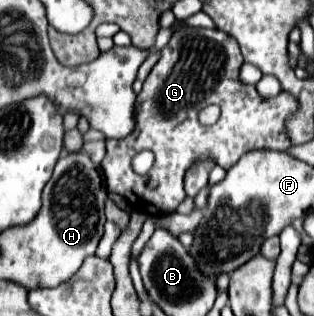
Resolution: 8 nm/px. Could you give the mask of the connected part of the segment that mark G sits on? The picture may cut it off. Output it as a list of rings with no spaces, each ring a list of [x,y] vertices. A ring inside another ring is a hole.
[[[175,23],[177,31],[173,33],[167,47],[163,47],[161,59],[151,71],[151,77],[145,79],[141,93],[135,101],[135,129],[125,139],[107,139],[107,153],[101,161],[101,173],[105,177],[107,191],[119,193],[125,197],[131,209],[145,211],[149,215],[165,215],[175,213],[179,203],[185,199],[183,191],[183,175],[185,171],[203,157],[213,157],[217,165],[223,165],[223,169],[233,167],[241,155],[253,149],[289,149],[289,135],[285,131],[285,121],[297,113],[297,99],[281,91],[273,99],[259,97],[255,85],[243,85],[239,81],[239,69],[241,69],[241,51],[237,41],[233,39],[233,55],[231,55],[231,37],[219,29],[187,29],[179,27]],[[207,105],[219,105],[221,117],[215,125],[203,127],[199,123],[199,111]],[[149,149],[155,156],[153,169],[147,175],[137,175],[131,167],[131,159],[139,153]]]

